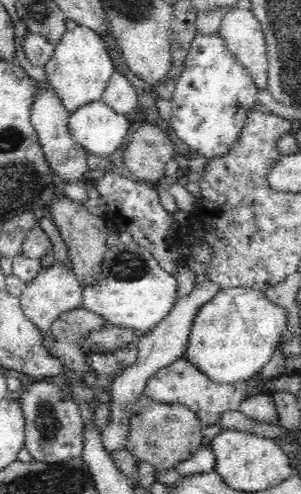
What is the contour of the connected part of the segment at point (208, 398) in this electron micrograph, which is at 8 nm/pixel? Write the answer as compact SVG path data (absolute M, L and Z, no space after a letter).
M184 355L157 371L156 375L153 375L148 381L144 392L152 394L160 401L182 402L197 413L203 427L210 427L210 425L220 425L224 413L240 411L242 403L248 401L250 397L269 395L268 387L266 387L268 383L270 383L270 378L264 377L264 373L261 371L240 378L238 381L216 382L198 364L194 364L190 358L186 358Z

